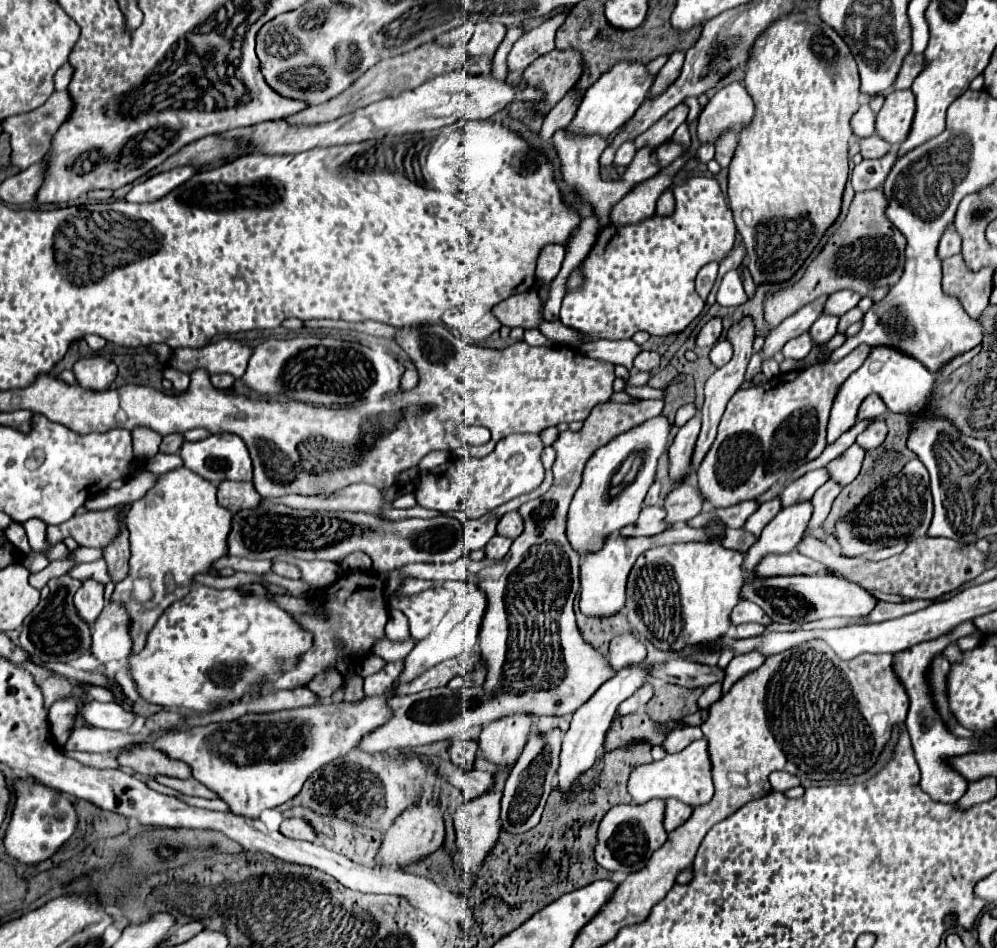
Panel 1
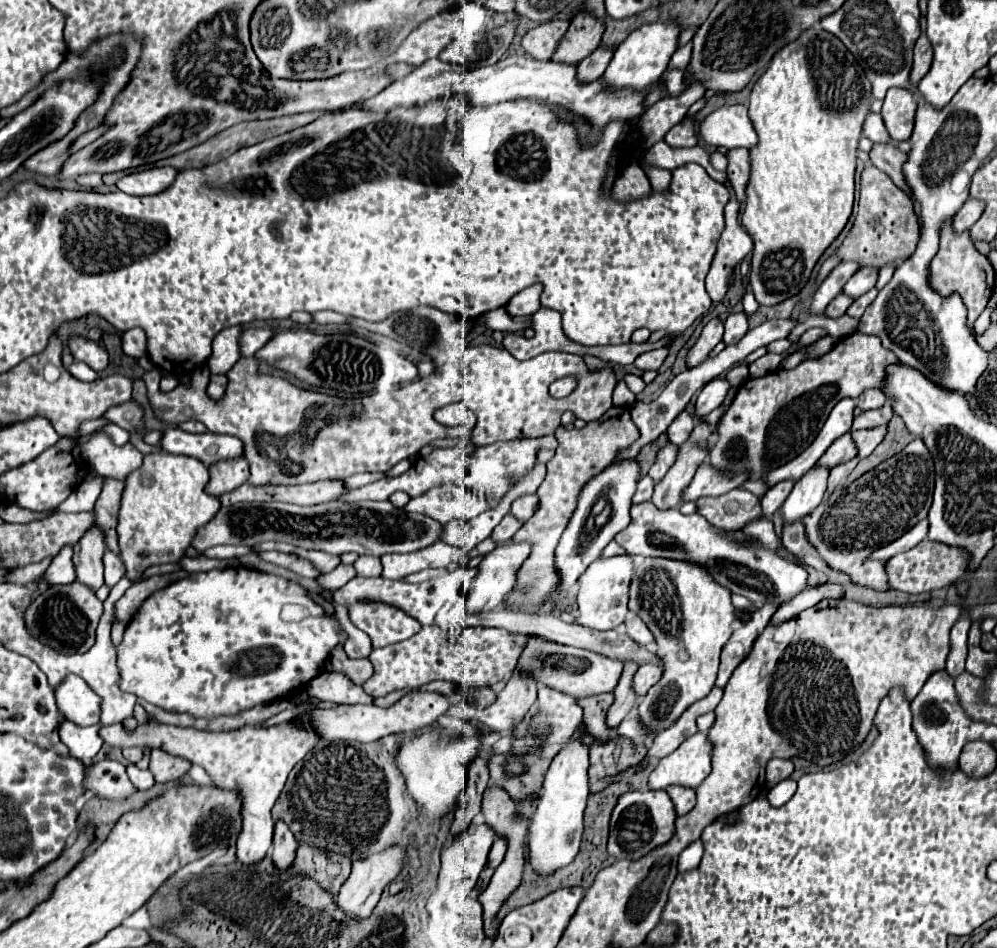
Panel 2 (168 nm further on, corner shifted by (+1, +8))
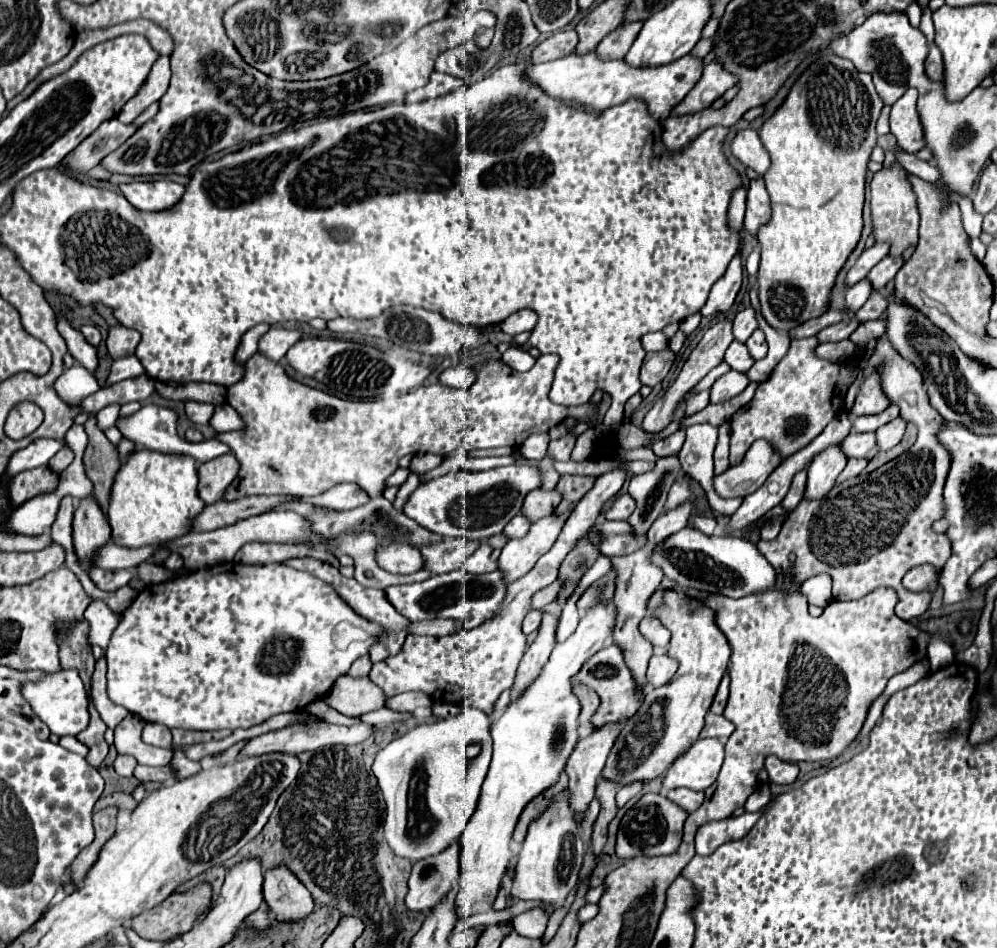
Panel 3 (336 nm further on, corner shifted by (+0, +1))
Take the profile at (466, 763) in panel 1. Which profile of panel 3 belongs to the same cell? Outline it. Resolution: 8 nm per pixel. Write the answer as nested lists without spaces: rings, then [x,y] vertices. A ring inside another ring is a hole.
[[[457,845],[435,857],[417,861],[407,883],[409,891],[405,895],[405,907],[415,913],[429,915],[431,909],[451,891],[457,873]]]

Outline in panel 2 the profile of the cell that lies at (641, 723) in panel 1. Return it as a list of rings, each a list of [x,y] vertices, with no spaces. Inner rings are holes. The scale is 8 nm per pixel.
[[[612,692],[596,694],[596,696],[590,696],[590,698],[578,700],[578,704],[584,708],[584,718],[588,720],[588,730],[594,736],[594,742],[592,742],[592,748],[590,748],[590,770],[588,770],[588,774],[594,776],[594,778],[618,774],[618,772],[626,770],[628,766],[638,764],[644,758],[644,754],[648,752],[648,746],[634,744],[634,740],[624,738],[624,736],[618,736],[616,728],[610,728],[606,724],[606,714],[608,714],[608,708],[612,706],[612,702],[614,702],[614,694]],[[634,752],[638,756],[634,756]]]

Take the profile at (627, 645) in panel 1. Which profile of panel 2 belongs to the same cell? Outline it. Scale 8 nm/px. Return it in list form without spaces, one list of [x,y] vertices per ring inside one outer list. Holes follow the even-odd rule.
[[[638,616],[626,620],[624,624],[626,624],[626,634],[628,634],[634,642],[642,642],[642,646],[654,642],[654,636],[650,634],[650,630],[646,628],[646,624],[644,624]]]

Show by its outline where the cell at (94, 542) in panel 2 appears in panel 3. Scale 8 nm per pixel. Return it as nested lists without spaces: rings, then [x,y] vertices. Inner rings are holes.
[[[93,495],[83,497],[75,509],[73,517],[73,543],[79,555],[79,561],[91,553],[91,549],[99,549],[103,541],[109,541],[111,527],[107,525],[107,517]]]

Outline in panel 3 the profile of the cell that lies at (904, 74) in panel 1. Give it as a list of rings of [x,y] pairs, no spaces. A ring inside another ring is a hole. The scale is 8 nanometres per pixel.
[[[934,43],[929,44],[929,57],[925,61],[925,71],[927,71],[927,77],[933,79],[933,81],[941,81],[943,79],[943,57],[941,57],[941,51],[939,47]]]

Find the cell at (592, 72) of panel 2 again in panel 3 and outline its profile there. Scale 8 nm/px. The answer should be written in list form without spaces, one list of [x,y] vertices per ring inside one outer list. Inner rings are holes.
[[[633,21],[627,25],[617,27],[615,31],[611,31],[597,47],[597,53],[603,59],[621,59],[627,55],[627,49],[631,49],[637,33],[641,31],[643,21]]]

